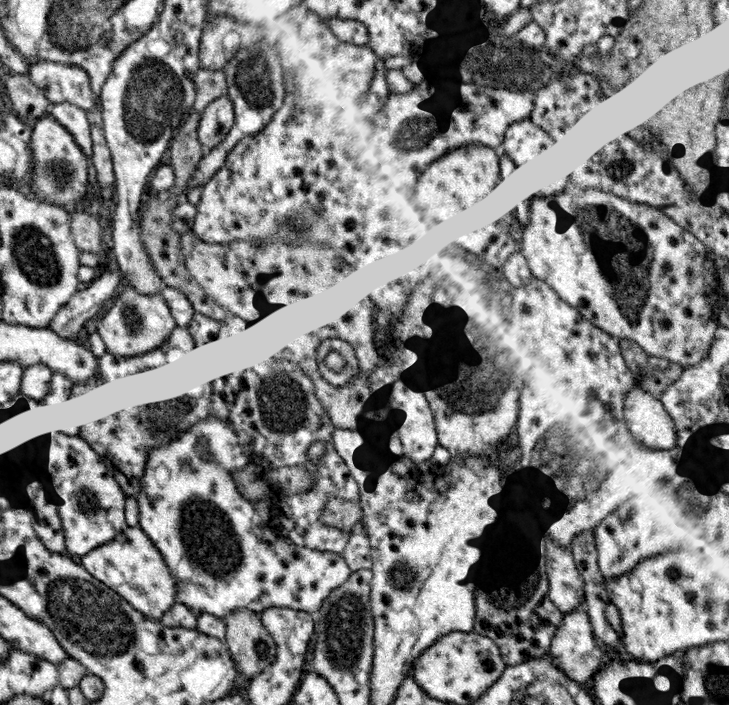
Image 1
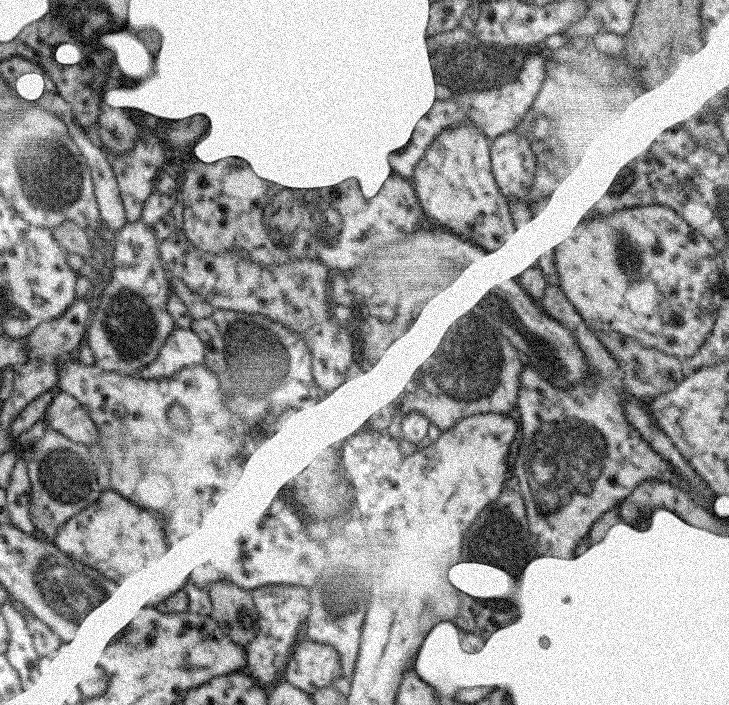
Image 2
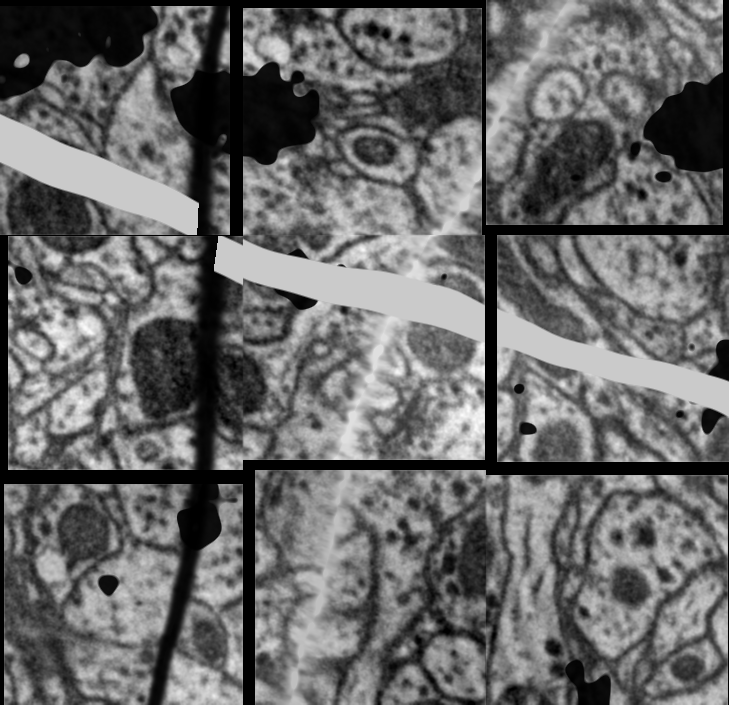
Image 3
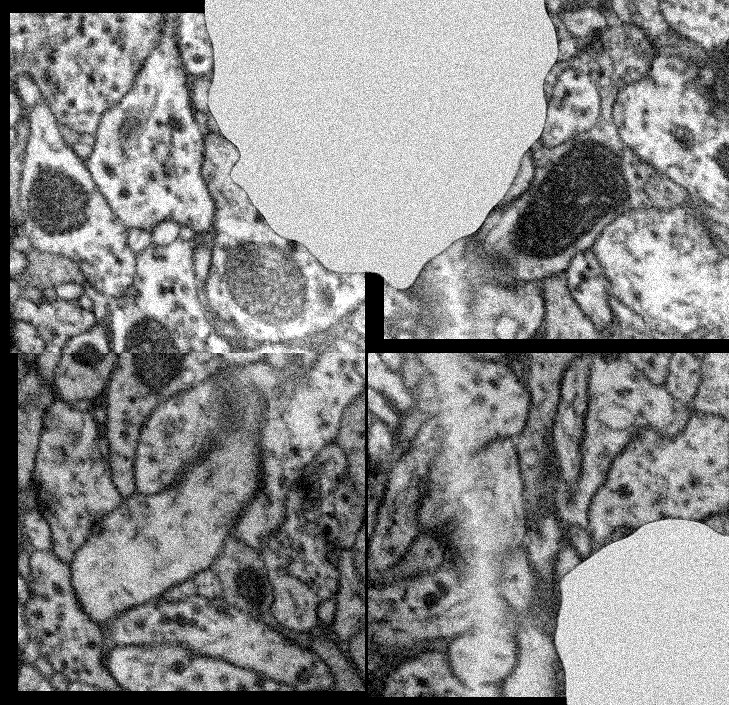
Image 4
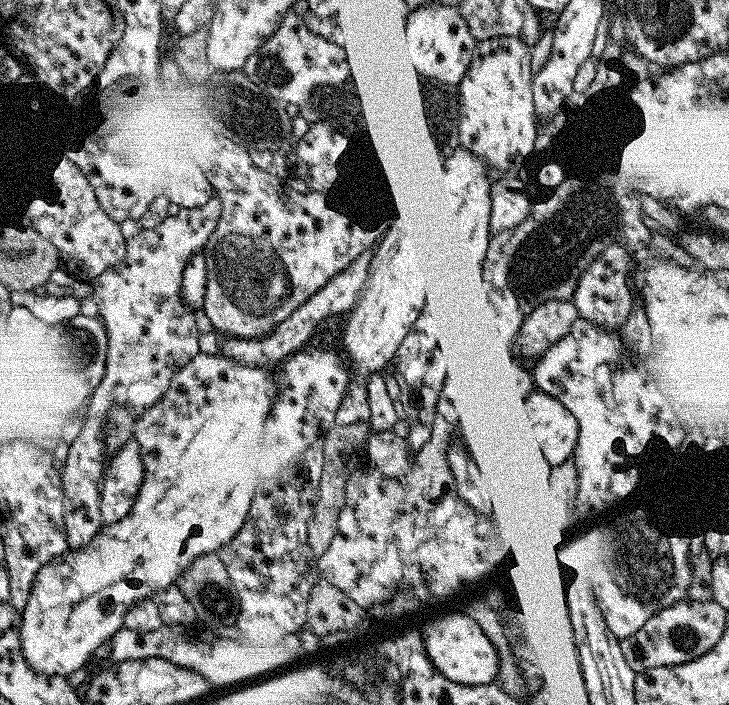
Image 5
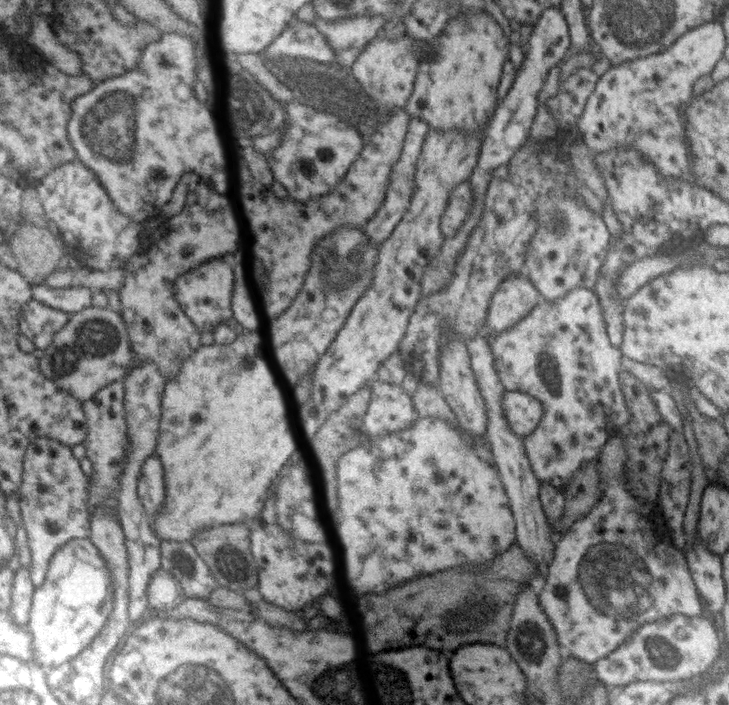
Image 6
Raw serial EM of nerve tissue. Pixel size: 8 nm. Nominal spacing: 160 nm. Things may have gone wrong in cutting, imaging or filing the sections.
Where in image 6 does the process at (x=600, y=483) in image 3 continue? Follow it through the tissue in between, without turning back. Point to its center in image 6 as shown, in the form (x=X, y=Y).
(x=559, y=354)

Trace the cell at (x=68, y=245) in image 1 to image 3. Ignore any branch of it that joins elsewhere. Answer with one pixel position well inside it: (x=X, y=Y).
(x=75, y=330)

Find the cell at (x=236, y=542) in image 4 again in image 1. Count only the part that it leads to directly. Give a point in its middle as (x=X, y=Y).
(x=251, y=649)

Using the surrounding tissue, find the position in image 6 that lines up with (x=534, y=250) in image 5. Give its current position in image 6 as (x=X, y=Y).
(x=496, y=249)

